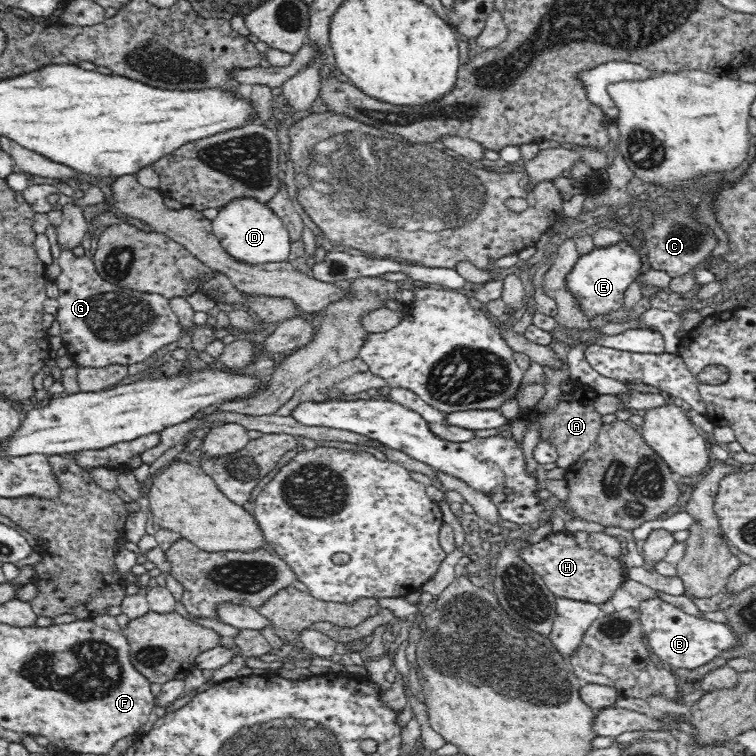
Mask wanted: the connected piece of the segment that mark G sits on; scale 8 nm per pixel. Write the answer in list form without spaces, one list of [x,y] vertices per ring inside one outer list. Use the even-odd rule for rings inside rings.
[[[68,247],[60,248],[60,255],[55,259],[56,264],[60,267],[60,275],[55,280],[55,284],[59,287],[59,297],[57,298],[59,306],[55,308],[54,312],[56,312],[57,319],[60,323],[61,333],[59,336],[62,339],[63,345],[67,348],[67,355],[73,360],[74,364],[101,367],[120,363],[127,366],[135,362],[142,362],[145,358],[149,358],[150,354],[156,352],[158,348],[162,348],[162,346],[166,346],[166,344],[172,344],[172,342],[178,342],[178,340],[182,340],[182,338],[188,334],[189,329],[186,329],[186,327],[180,323],[180,319],[178,319],[170,306],[169,299],[164,298],[161,294],[138,292],[137,290],[112,285],[100,276],[92,260],[86,256],[77,256],[72,249],[68,249]]]

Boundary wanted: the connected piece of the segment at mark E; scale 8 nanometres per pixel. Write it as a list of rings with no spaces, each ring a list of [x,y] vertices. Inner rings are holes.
[[[624,239],[608,248],[595,248],[576,261],[566,276],[566,290],[578,302],[580,312],[598,320],[600,316],[608,316],[624,306],[624,292],[636,280],[640,264],[638,253]]]

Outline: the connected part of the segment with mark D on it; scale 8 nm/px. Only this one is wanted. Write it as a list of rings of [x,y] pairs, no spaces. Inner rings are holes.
[[[254,197],[230,199],[224,206],[218,208],[218,215],[211,220],[211,227],[222,248],[226,249],[232,258],[250,264],[288,260],[291,238],[284,221],[267,203],[260,202]]]

